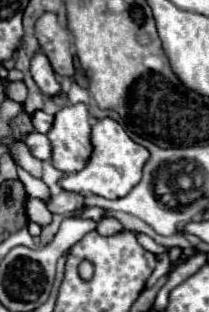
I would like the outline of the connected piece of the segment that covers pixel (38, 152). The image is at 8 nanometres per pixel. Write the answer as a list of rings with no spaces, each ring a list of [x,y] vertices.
[[[31,132],[31,134],[27,134],[25,144],[29,146],[29,150],[31,150],[31,154],[35,158],[39,158],[39,160],[51,160],[51,144],[49,144],[49,138],[45,134]]]

